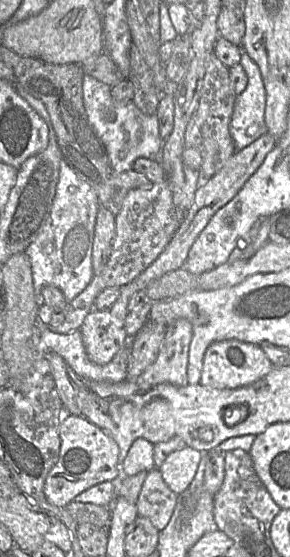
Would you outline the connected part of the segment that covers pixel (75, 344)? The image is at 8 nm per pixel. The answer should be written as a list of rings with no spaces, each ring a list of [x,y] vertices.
[[[36,317],[35,326],[40,330],[40,340],[36,347],[37,355],[54,352],[60,355],[68,366],[87,382],[123,382],[127,380],[125,367],[111,361],[106,365],[93,363],[85,350],[80,330],[67,334],[57,333]]]

